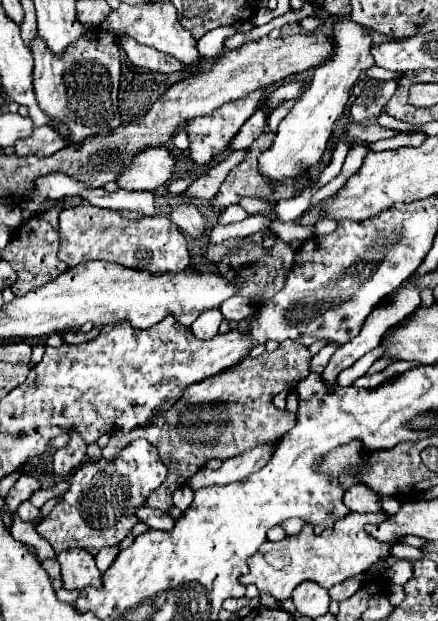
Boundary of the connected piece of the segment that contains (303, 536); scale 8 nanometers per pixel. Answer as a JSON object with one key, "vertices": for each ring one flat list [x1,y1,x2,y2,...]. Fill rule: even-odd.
{"vertices":[[348,513,332,529,324,529,324,533,314,533,310,525,304,525,304,529,296,535,290,535,282,541,272,542,267,540,252,557,252,583,270,595,274,595,278,601,288,599,292,591,302,583,302,581,316,581,318,585,330,589,332,585,350,579,354,575,360,575,368,571,372,565,378,561,384,561,390,557,392,545,394,543,380,543,372,535,366,533,368,523,382,523,388,517,388,513],[268,552,280,553,284,567,274,569,269,565,264,555]]}

